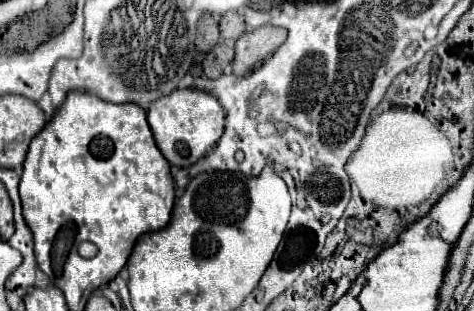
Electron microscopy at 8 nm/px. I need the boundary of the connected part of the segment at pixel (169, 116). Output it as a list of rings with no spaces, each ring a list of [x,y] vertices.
[[[177,89],[151,103],[147,121],[163,157],[175,167],[191,167],[217,145],[225,127],[225,111],[211,93],[199,89]]]

